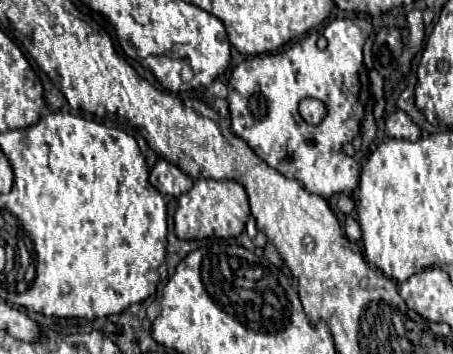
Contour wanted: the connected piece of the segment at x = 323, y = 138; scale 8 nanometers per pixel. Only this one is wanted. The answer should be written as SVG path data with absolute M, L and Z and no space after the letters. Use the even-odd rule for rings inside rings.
M365 17L329 21L325 25L325 37L329 39L325 51L317 49L317 31L311 31L287 51L247 57L233 69L229 79L227 101L233 133L269 167L285 177L293 175L307 191L325 199L357 187L359 165L341 153L341 145L359 135L365 109L359 95L361 89L369 89L369 77L363 67L363 43L371 31L373 25ZM305 97L327 103L329 113L323 123L307 125L301 119L297 107ZM307 139L313 139L315 143L307 145Z

